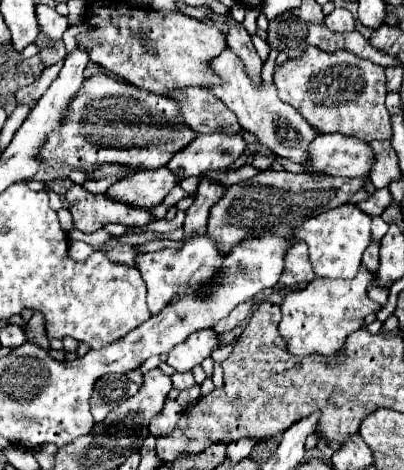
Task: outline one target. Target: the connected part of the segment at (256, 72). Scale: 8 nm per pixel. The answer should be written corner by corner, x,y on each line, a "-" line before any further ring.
228,17
230,23
228,23
228,47
240,57
240,61
244,63
246,71
248,71
248,77
252,79
252,83
260,85
260,71
262,71
262,59
258,57
252,41
250,41
250,35
246,33
246,29
242,27
242,23
236,23
232,17

